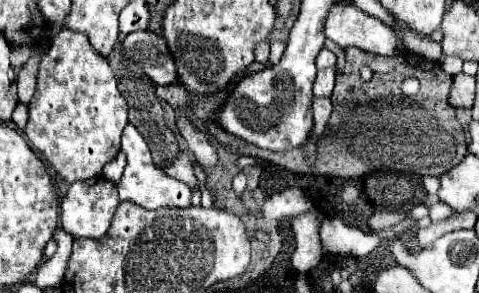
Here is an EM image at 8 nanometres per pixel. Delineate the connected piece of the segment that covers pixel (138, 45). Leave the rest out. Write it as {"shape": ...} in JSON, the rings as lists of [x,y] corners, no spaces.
{"shape":[[[135,31],[123,39],[125,57],[133,59],[157,85],[179,83],[173,55],[163,37],[151,31]]]}

